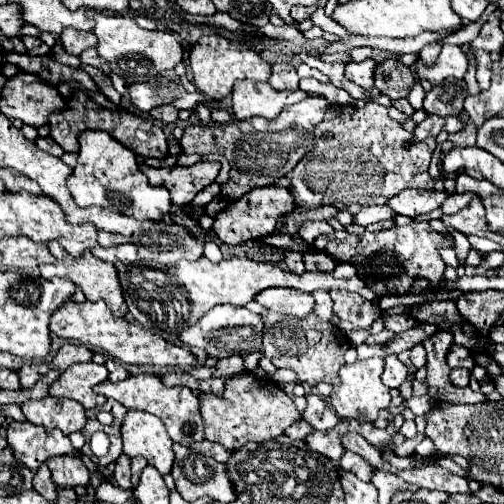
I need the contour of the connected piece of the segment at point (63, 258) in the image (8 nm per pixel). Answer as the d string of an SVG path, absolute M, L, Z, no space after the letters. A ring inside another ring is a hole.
M50 241L48 243L48 249L52 251L52 255L58 259L56 265L42 265L40 267L40 273L44 279L52 279L52 277L62 277L62 279L70 279L72 283L76 283L88 301L98 301L102 299L110 311L116 315L116 317L124 317L126 315L126 301L124 301L124 295L122 295L122 287L120 287L120 281L118 281L118 275L116 275L116 267L112 263L106 263L106 261L100 261L98 257L94 257L90 251L84 251L82 257L72 257L70 253L66 253L58 243Z

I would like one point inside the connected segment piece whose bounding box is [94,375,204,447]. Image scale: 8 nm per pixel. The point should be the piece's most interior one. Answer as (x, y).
(178, 407)

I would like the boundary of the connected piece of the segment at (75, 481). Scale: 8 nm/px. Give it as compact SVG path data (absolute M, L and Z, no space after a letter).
M62 455L62 457L52 457L46 463L52 471L52 479L58 487L88 487L90 485L90 471L78 457Z

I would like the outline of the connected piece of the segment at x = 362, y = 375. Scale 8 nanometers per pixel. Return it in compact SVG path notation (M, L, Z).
M372 357L364 361L356 361L352 365L344 365L340 371L340 387L334 387L330 395L330 405L342 419L358 419L370 423L378 417L378 411L390 405L390 389L380 381L384 371L384 359Z

